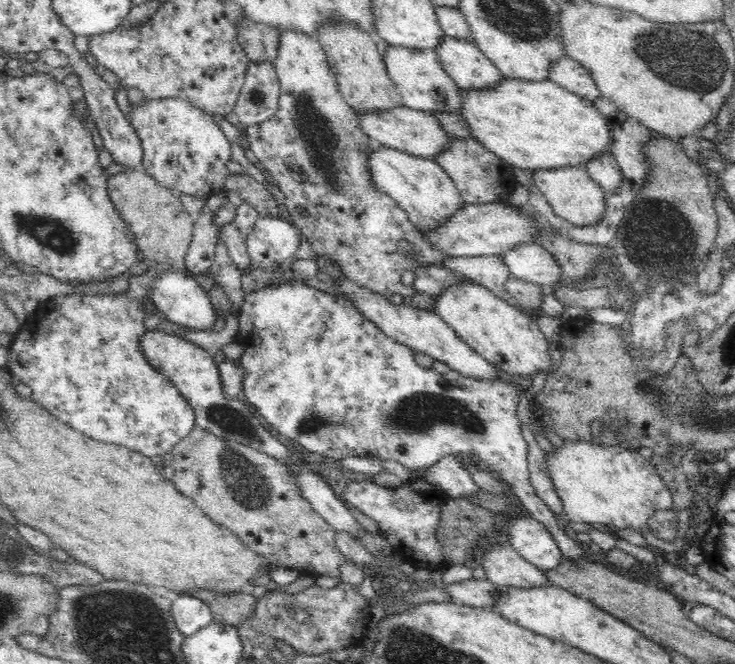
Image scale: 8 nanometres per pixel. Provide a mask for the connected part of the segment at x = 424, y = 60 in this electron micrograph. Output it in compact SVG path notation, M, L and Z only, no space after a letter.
M388 45L383 56L387 73L394 82L404 106L427 113L432 111L456 113L461 109L459 86L442 68L440 57L434 49L411 49Z

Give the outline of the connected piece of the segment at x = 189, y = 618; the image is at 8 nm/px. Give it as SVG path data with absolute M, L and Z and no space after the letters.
M178 595L172 599L171 614L179 631L185 637L196 634L215 622L210 605L189 595Z

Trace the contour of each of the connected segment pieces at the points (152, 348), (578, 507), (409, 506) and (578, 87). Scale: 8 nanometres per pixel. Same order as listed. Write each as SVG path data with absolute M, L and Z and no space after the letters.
M148 329L140 337L139 343L148 363L163 376L170 378L170 382L192 406L196 426L228 442L236 441L260 450L272 458L290 457L288 448L280 444L280 441L260 424L259 415L253 406L241 397L234 400L226 398L222 379L220 379L220 370L210 352L186 341L184 337L180 337L180 334L168 334L160 330L150 331Z
M565 439L563 446L556 447L553 454L546 454L547 472L555 486L556 493L563 504L563 512L568 520L578 523L598 525L615 531L622 528L638 530L647 540L647 544L660 548L664 553L681 550L686 543L686 532L690 528L690 519L696 508L687 508L676 511L677 530L672 541L666 541L655 536L648 527L648 518L654 516L658 510L675 510L671 491L664 485L658 475L657 467L641 457L637 449L629 449L622 445L604 446L580 439Z
M422 477L404 482L395 489L381 487L371 480L359 482L351 479L345 486L343 498L349 506L358 508L375 520L380 534L387 537L393 548L402 552L406 561L414 567L425 568L438 576L449 565L445 562L442 545L437 541L436 529L440 522L441 506L451 498Z
M564 56L549 66L549 80L582 98L593 100L601 96L591 72L570 57Z

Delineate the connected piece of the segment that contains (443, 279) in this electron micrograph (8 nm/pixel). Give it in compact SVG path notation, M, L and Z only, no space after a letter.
M428 265L414 270L415 279L413 287L419 293L430 296L434 302L442 291L457 286L462 281L470 281L469 278L463 278L459 272L448 270L440 265Z

